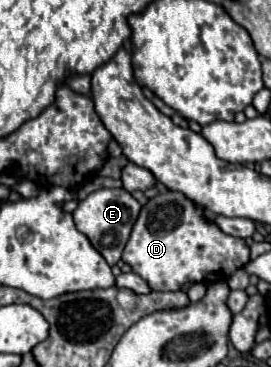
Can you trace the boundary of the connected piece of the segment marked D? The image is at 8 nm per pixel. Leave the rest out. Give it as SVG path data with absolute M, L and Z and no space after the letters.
M160 190L158 196L150 198L142 206L140 216L138 216L138 220L132 228L130 240L128 240L128 244L122 252L122 260L126 264L130 264L132 272L142 276L152 290L168 292L168 290L178 290L182 284L224 282L224 280L230 278L232 272L246 266L248 254L250 254L250 250L248 250L248 246L244 244L242 238L234 238L234 236L220 232L214 224L208 222L202 208L194 208L194 204L190 204L190 200L186 200L186 196L182 196L180 192Z

